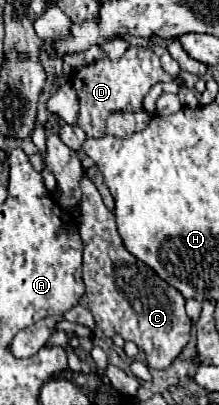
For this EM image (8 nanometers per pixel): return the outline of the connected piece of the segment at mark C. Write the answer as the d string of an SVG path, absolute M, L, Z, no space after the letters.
M89 177L81 179L81 189L79 235L83 241L83 283L87 289L89 311L107 337L119 333L125 341L133 341L147 353L149 367L167 369L189 341L191 319L185 313L185 299L151 267L125 249L117 233L115 215L103 205L99 191Z

